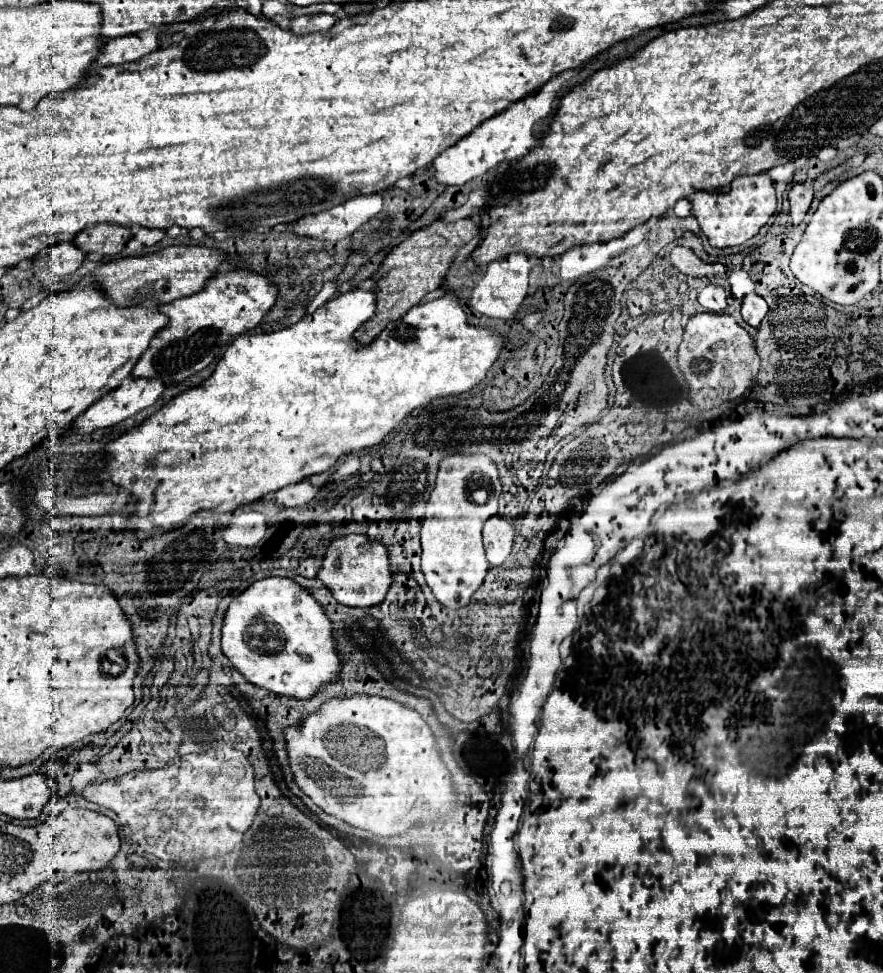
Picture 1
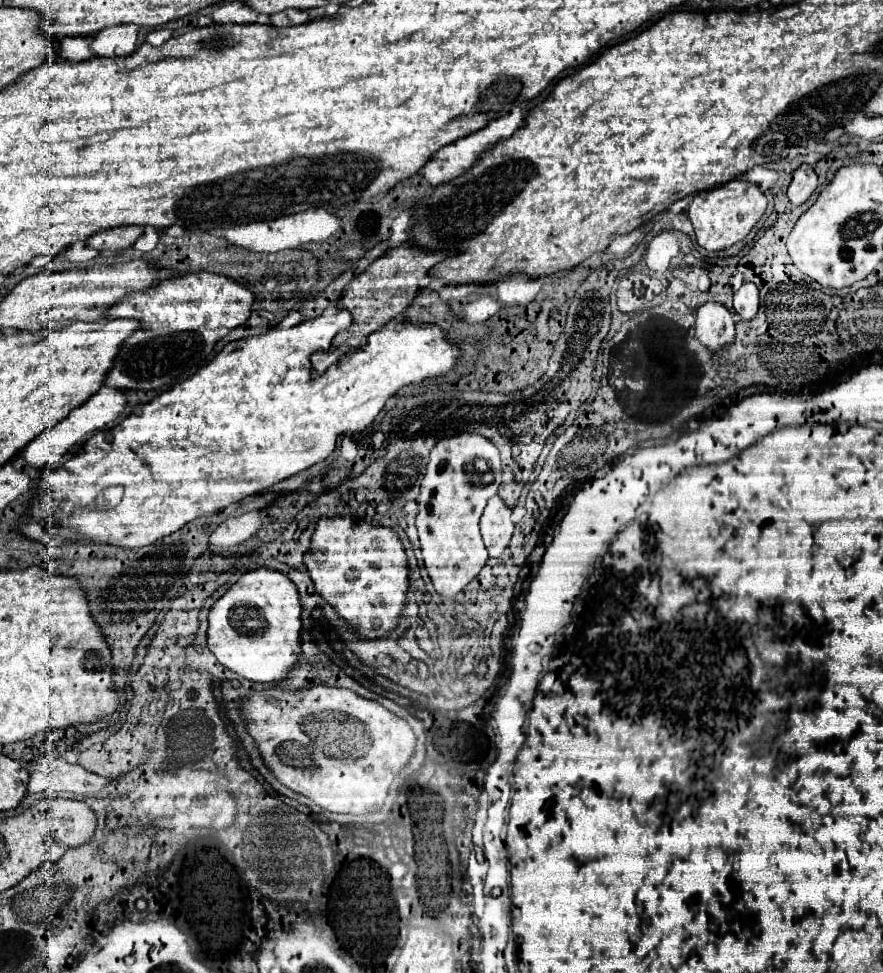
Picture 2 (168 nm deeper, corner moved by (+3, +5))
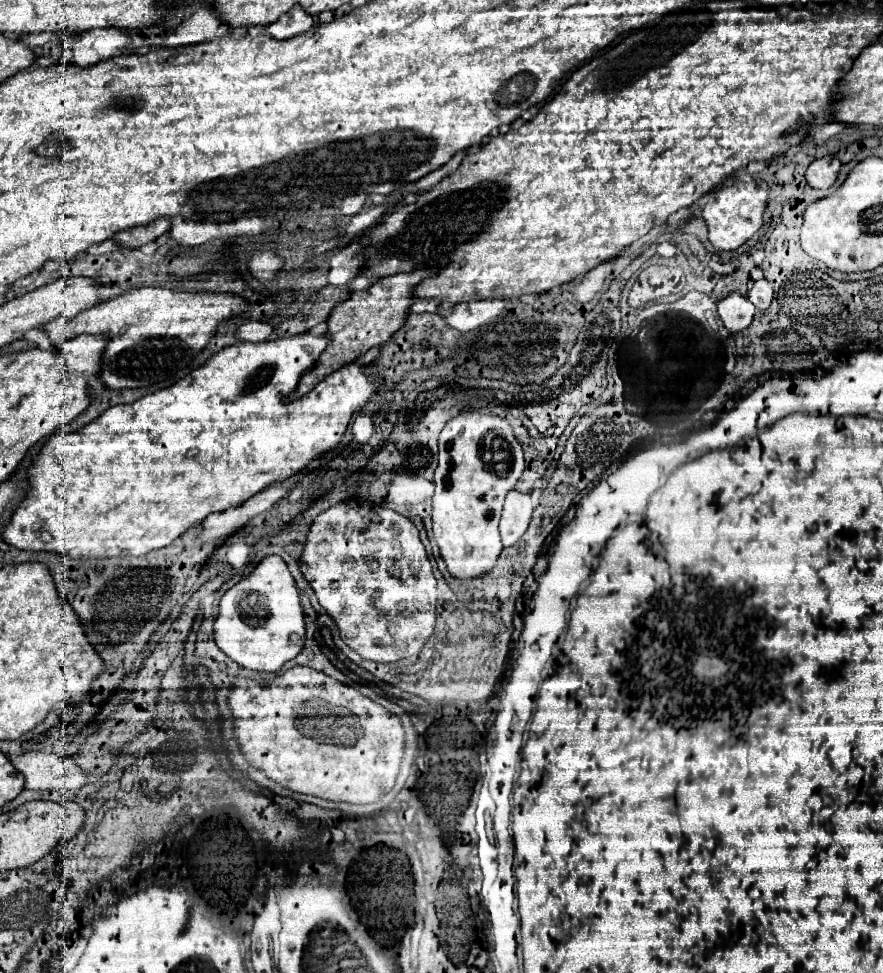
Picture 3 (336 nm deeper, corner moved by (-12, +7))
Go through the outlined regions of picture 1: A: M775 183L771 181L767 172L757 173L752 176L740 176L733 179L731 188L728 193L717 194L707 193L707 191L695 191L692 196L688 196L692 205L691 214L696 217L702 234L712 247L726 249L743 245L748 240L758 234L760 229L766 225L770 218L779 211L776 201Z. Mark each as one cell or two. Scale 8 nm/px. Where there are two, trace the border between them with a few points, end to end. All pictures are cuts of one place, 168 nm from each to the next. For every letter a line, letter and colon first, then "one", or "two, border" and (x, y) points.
A: one

